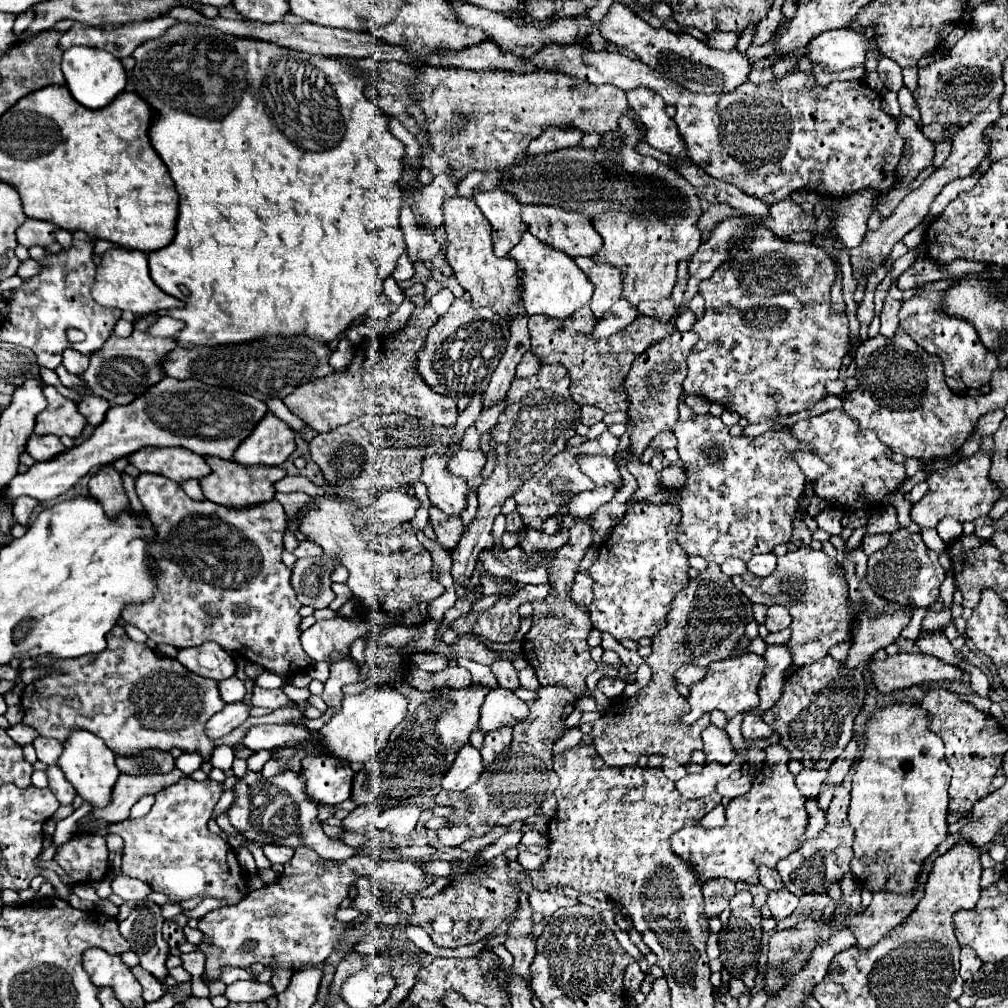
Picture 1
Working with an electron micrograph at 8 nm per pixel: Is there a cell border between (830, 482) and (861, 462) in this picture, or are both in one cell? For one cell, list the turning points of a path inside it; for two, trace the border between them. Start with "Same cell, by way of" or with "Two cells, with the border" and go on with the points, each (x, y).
Same cell, by way of (844, 469)

